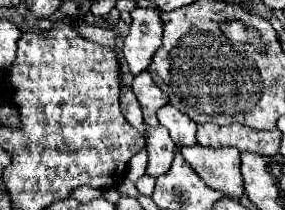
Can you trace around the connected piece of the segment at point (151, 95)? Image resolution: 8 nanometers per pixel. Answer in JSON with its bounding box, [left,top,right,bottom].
[131,71,169,127]

